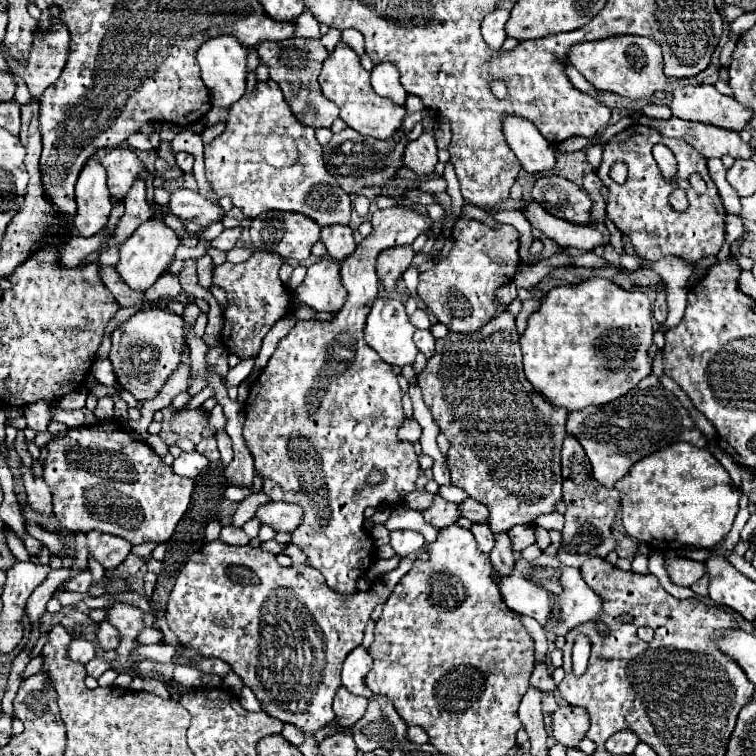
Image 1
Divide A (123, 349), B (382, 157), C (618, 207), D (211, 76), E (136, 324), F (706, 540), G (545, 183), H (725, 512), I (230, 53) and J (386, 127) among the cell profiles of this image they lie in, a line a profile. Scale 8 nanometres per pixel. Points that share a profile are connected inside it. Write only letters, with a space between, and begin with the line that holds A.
A E
B
C
D I
F H
G
J

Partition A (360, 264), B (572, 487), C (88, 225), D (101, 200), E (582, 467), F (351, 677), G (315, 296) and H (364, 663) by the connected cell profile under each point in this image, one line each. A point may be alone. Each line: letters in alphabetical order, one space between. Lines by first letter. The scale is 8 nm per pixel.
A
B E
C D
F H
G

